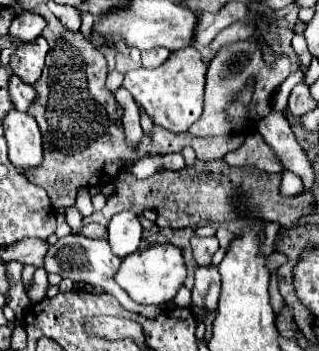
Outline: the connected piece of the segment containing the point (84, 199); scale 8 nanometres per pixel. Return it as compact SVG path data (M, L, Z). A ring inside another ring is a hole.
M82 188L82 191L77 193L75 206L78 207L78 210L83 217L87 217L90 213L93 213L94 209L88 189Z

